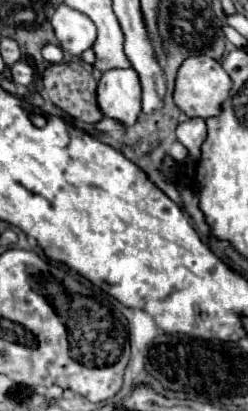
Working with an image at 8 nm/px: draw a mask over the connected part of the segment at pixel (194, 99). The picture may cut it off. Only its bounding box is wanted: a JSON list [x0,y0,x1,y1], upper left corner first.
[173,57,231,119]

